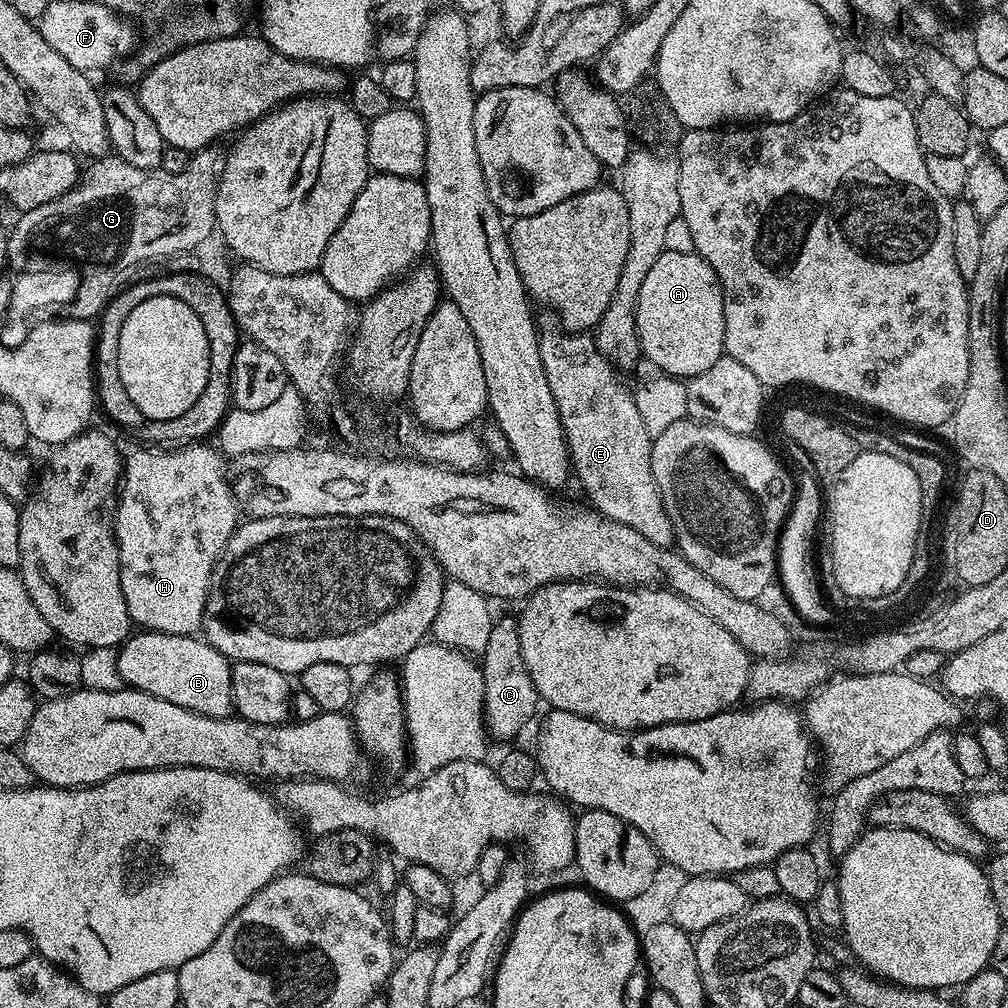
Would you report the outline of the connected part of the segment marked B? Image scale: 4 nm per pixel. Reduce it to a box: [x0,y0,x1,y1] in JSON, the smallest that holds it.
[116,630,233,720]

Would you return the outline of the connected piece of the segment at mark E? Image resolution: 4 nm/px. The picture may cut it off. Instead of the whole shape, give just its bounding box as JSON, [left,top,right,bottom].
[540,323,676,547]

